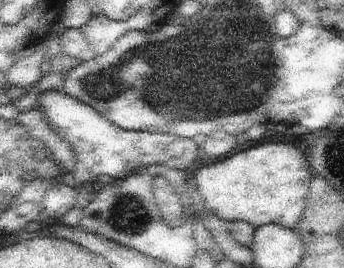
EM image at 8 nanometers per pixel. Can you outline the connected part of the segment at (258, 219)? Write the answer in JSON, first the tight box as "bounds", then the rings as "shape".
{"bounds":[195,141,312,229],"shape":[[[270,141],[242,150],[198,169],[195,179],[202,201],[223,220],[242,220],[254,227],[278,224],[295,229],[304,215],[312,173],[296,143]]]}

